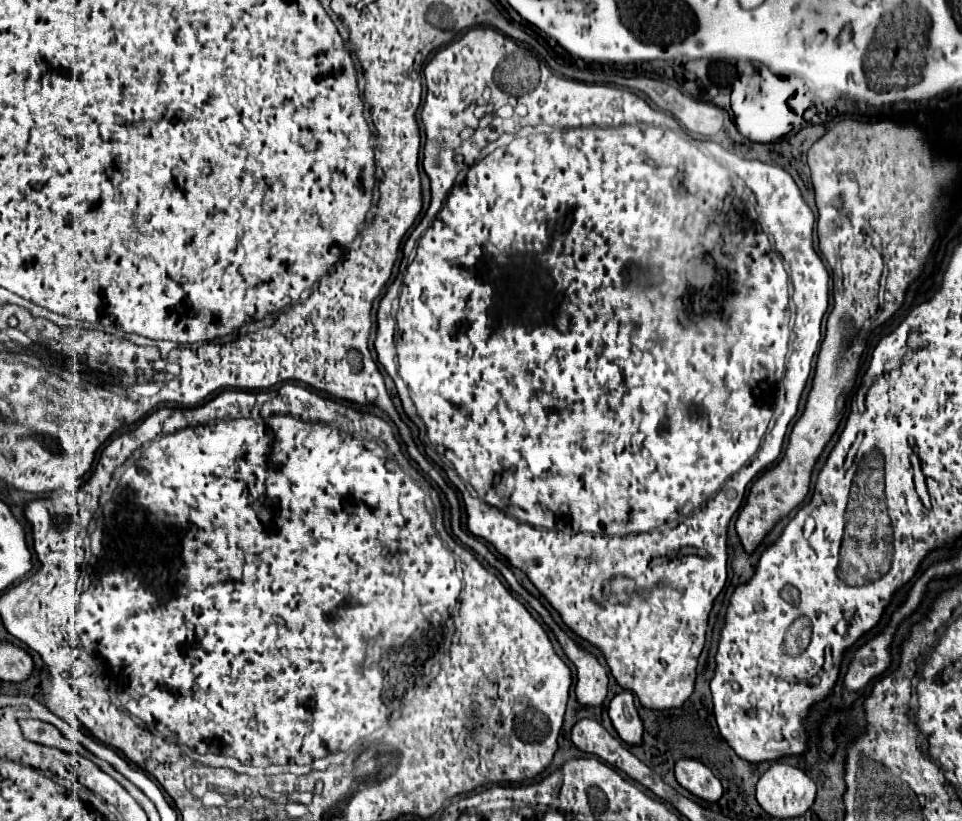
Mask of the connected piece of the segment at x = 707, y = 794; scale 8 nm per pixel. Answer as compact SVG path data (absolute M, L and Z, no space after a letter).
M681 759L675 763L675 777L681 787L705 801L719 801L723 795L721 781L697 759Z

